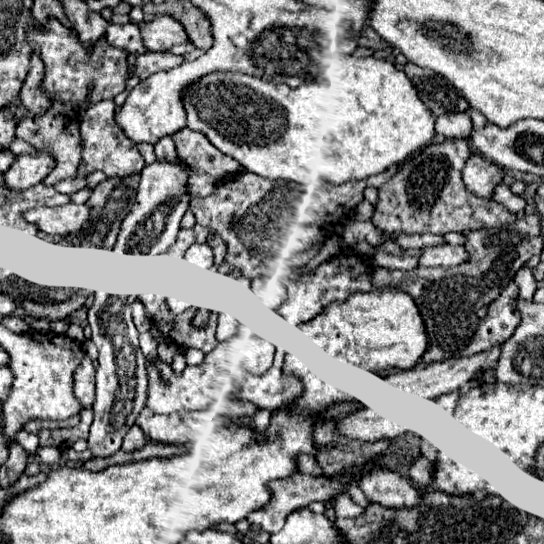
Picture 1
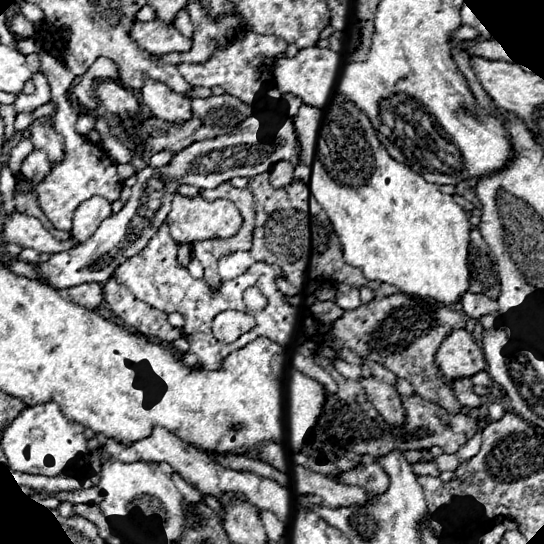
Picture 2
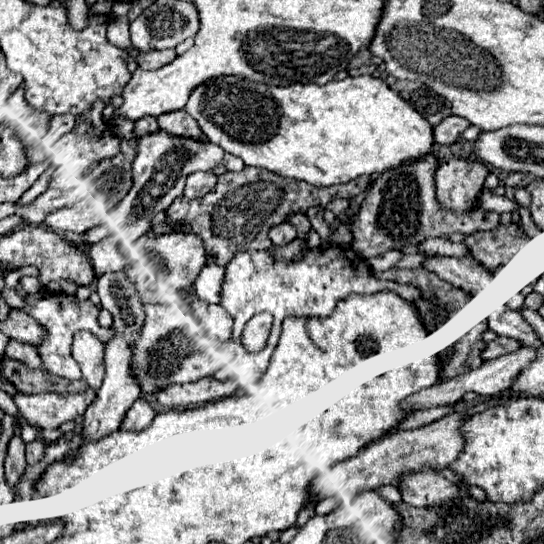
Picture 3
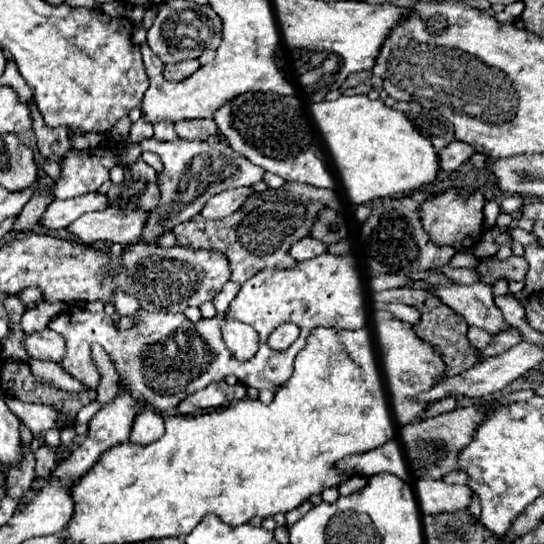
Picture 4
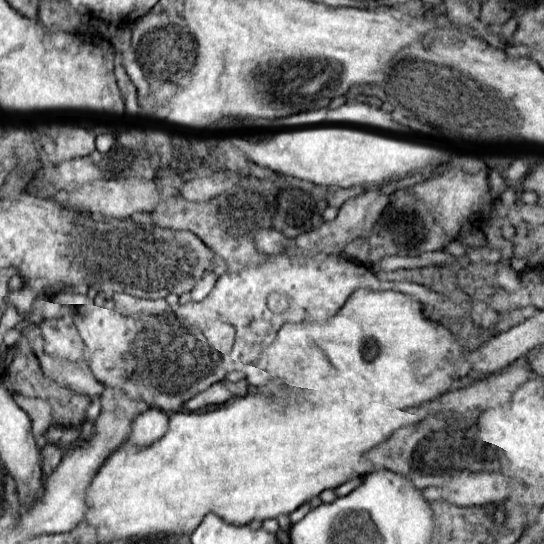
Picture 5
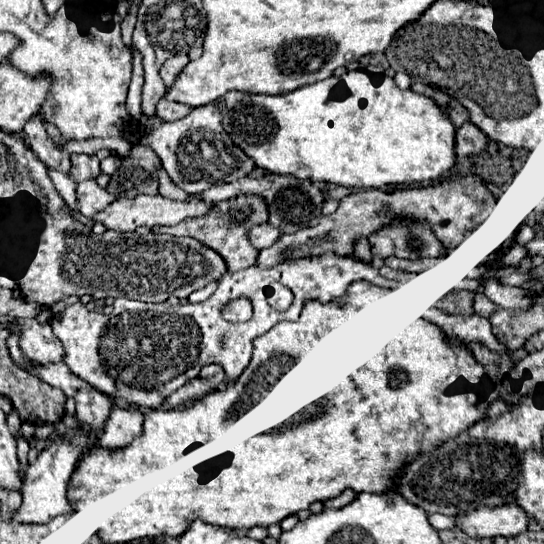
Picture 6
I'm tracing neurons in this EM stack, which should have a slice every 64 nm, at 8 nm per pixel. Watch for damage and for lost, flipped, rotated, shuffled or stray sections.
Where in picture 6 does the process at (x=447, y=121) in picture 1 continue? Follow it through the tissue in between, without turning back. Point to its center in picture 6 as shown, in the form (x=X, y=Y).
(x=470, y=140)

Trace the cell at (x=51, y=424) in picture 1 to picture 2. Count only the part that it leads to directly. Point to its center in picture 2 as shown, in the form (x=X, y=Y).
(x=26, y=201)

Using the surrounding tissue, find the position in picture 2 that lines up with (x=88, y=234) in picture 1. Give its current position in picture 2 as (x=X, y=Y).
(x=165, y=123)

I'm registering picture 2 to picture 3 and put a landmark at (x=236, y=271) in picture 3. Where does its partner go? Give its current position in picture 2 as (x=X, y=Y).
(x=255, y=268)

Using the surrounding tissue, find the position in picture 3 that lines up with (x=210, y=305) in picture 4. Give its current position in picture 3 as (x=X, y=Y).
(x=191, y=291)

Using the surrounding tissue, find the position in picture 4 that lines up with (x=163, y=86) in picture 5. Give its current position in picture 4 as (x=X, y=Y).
(x=190, y=63)

